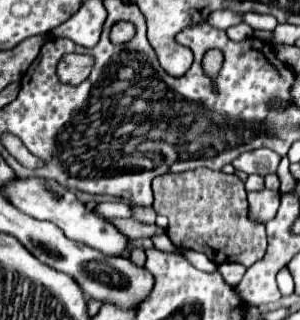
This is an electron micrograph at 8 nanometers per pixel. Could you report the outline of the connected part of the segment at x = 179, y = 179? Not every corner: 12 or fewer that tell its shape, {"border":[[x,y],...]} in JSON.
{"border":[[217,170],[153,180],[173,244],[245,268],[265,254],[243,182]]}

